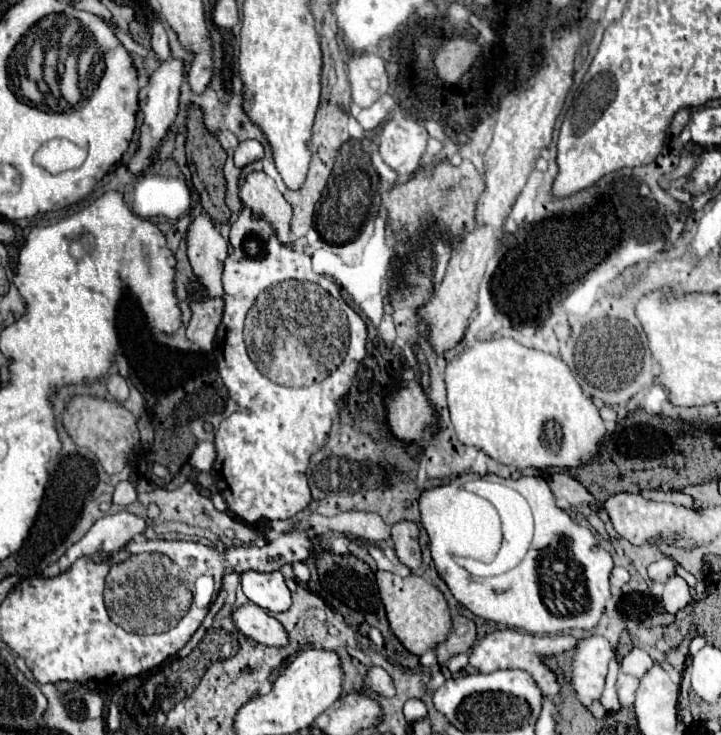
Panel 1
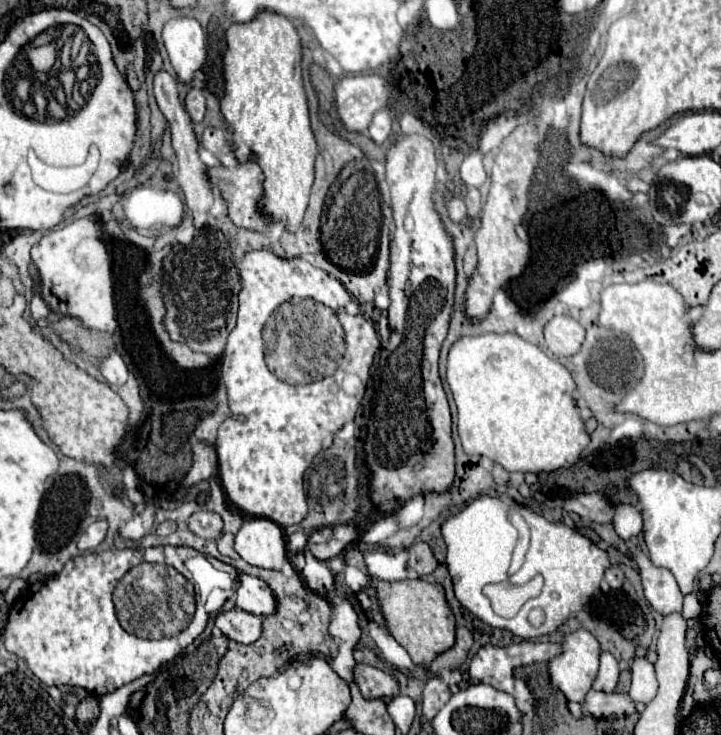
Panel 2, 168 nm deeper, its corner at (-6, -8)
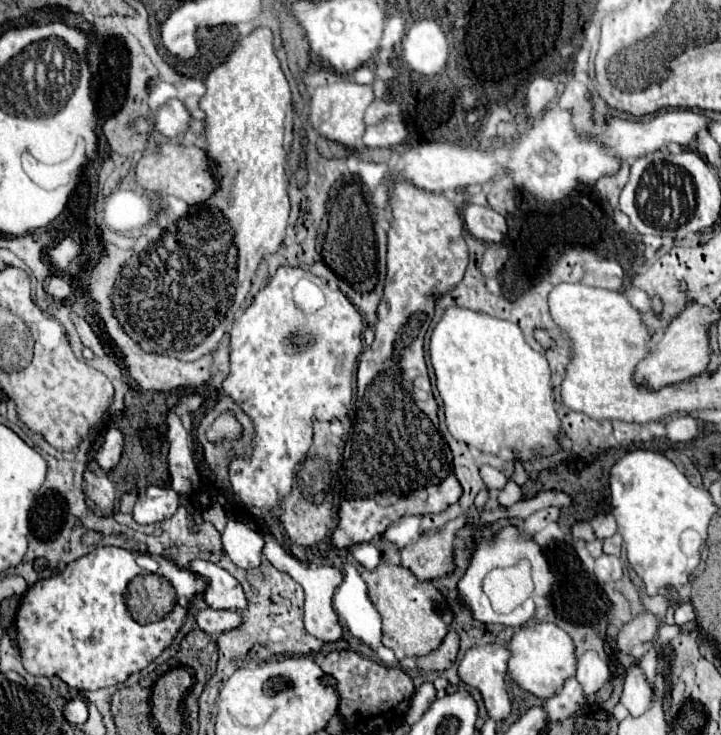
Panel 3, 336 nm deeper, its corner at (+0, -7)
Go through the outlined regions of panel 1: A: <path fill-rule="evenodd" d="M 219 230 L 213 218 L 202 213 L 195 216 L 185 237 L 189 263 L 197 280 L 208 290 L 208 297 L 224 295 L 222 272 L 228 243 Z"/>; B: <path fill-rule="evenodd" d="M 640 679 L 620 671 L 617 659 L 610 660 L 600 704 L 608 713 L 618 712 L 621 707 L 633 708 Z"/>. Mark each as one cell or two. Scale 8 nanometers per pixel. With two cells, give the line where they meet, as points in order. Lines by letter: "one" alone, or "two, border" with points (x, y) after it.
A: one
B: two, border (619, 670), (615, 680), (615, 690), (617, 701), (622, 706)

